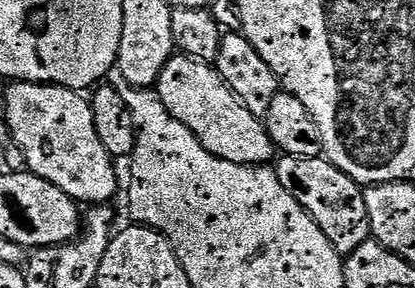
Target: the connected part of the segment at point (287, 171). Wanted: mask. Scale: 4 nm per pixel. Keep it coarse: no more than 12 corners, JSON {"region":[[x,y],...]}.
{"region":[[318,156],[277,178],[346,258],[372,239],[364,185]]}

